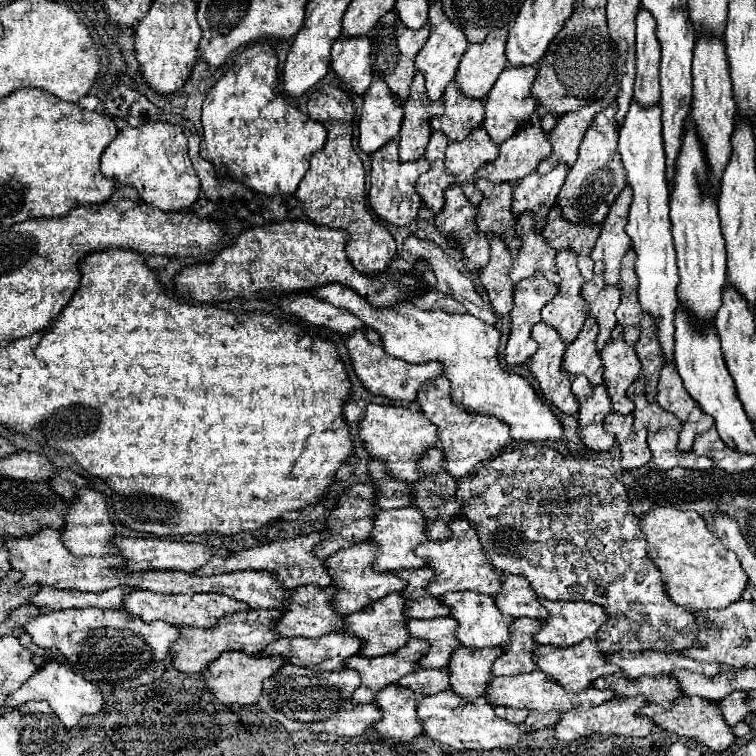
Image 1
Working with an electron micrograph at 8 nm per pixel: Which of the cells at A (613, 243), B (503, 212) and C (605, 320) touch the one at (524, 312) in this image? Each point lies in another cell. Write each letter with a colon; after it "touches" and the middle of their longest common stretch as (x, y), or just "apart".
A: apart
B: apart
C: apart

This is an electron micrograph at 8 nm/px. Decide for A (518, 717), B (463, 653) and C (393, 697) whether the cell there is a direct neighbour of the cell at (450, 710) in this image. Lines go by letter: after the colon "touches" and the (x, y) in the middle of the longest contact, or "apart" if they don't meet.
A: touches (504, 719)
B: touches (464, 701)
C: touches (415, 716)

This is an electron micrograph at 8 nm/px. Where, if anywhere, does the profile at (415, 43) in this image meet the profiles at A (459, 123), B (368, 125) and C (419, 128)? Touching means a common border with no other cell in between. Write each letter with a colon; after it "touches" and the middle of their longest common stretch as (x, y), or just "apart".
A: apart
B: touches (389, 89)
C: touches (409, 87)

